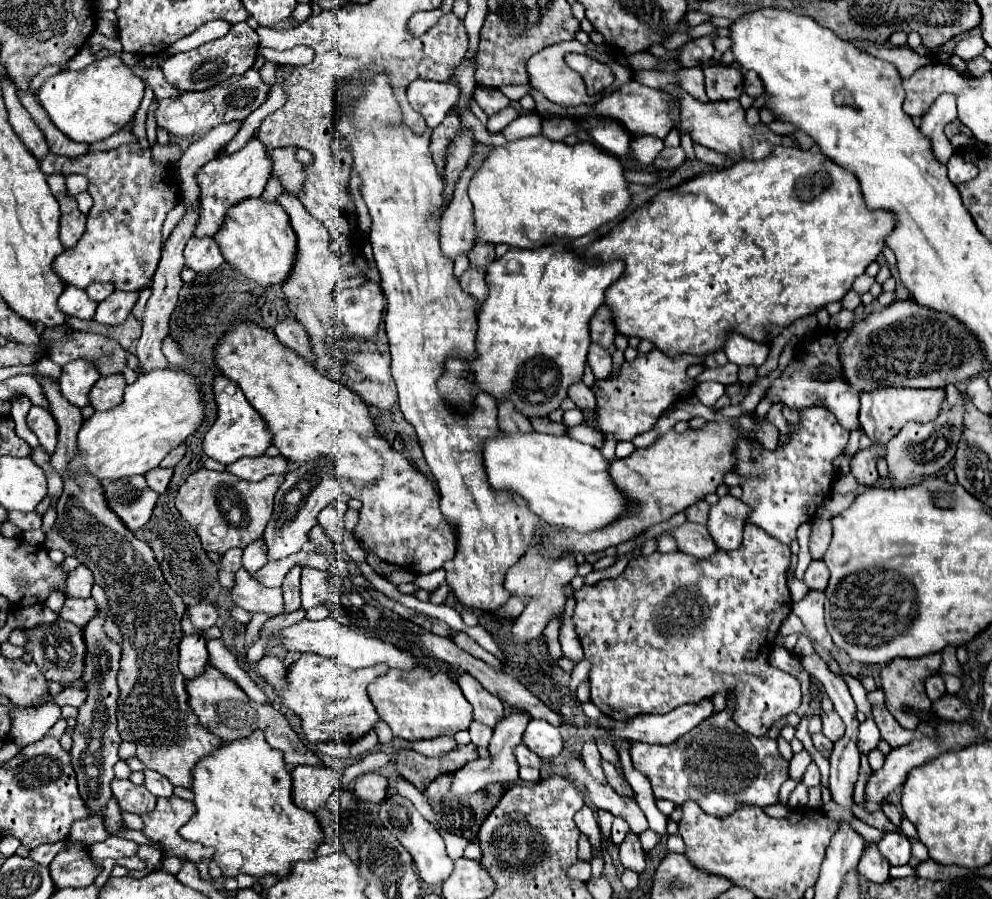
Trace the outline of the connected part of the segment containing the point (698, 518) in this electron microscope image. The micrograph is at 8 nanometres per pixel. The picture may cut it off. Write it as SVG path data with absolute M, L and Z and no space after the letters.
M698 500L698 502L696 502L696 504L692 504L690 508L686 508L686 510L684 510L684 514L686 514L686 520L704 524L704 518L708 516L708 510L710 510L710 506L708 506L704 500Z

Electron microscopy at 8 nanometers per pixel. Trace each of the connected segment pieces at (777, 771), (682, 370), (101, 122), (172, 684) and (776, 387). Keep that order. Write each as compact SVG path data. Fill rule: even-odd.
M774 648L768 662L770 666L780 668L794 678L798 678L802 686L802 706L798 712L792 712L778 720L764 736L752 736L744 732L732 718L734 714L734 700L728 700L722 712L716 712L700 724L694 732L694 762L690 760L690 748L680 748L678 744L672 746L652 746L644 742L630 742L632 764L638 772L642 772L654 790L656 800L672 800L676 806L682 806L688 800L694 800L706 814L710 816L728 816L736 808L744 804L756 806L770 806L778 802L778 790L788 780L788 760L784 760L778 752L776 738L780 728L786 724L796 726L802 714L808 710L810 704L810 676L800 666L800 658L790 654L784 648ZM710 728L710 742L704 740Z
M660 350L638 354L632 362L624 362L618 374L610 374L606 380L594 382L592 392L596 396L596 416L590 426L598 430L606 440L616 442L630 442L638 434L652 430L662 412L690 390L692 380L686 376L686 368L700 362L702 360L696 356L666 356Z
M118 56L94 60L84 70L62 70L50 76L36 92L36 100L46 110L54 126L74 142L96 142L112 136L132 122L144 94L144 82L122 64Z
M68 478L56 510L58 518L46 536L48 550L74 556L92 570L122 634L120 696L116 710L118 732L122 740L136 744L136 756L146 768L166 776L174 786L188 788L192 782L192 764L220 746L220 738L198 722L188 704L186 684L178 670L178 644L184 636L180 622L186 614L186 604L164 580L152 548L138 540L126 524L116 518L96 478L84 478L84 482Z
M840 330L836 334L820 334L816 338L806 340L806 350L798 352L790 360L784 374L778 380L774 380L772 386L764 392L764 398L768 398L772 404L784 404L792 410L802 410L808 406L824 406L832 410L832 414L846 430L858 428L860 398L858 392L852 390L850 382L846 380L840 362L840 344L846 340L846 336L848 332Z

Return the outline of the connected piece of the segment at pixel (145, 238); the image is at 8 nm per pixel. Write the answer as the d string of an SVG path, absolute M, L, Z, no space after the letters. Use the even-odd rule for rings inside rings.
M122 144L108 152L96 152L86 154L86 158L66 158L48 154L44 162L40 162L40 170L44 174L52 172L80 172L86 174L90 180L88 192L94 198L94 206L90 210L90 218L86 224L86 230L76 246L66 248L60 256L54 258L52 270L58 274L58 278L66 286L76 288L88 288L94 282L112 282L120 290L136 290L140 292L150 280L152 274L160 262L160 250L162 250L162 224L166 214L174 208L178 202L178 184L176 176L172 174L172 168L164 168L150 160L150 150L140 150L138 144Z

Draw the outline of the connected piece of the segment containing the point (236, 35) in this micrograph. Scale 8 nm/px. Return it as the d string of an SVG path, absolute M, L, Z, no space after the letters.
M238 22L238 24L232 24L230 32L224 38L206 42L190 52L174 54L162 60L154 56L154 64L164 72L166 82L178 88L180 92L182 90L184 92L186 90L206 90L234 74L244 74L248 68L252 68L256 60L256 50L258 50L258 34L246 22Z

